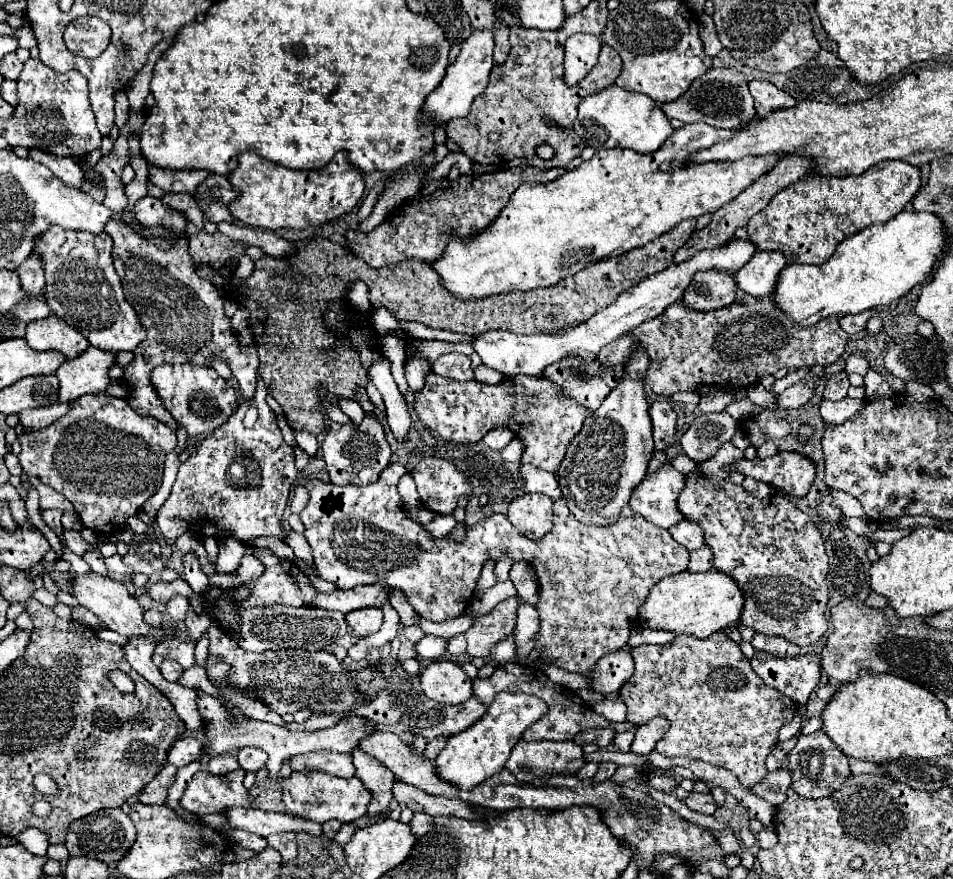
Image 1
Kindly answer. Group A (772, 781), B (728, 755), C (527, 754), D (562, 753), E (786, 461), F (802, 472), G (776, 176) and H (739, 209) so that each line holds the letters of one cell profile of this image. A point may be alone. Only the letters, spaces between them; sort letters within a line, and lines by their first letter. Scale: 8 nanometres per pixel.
A
B
C D
E F
G H

